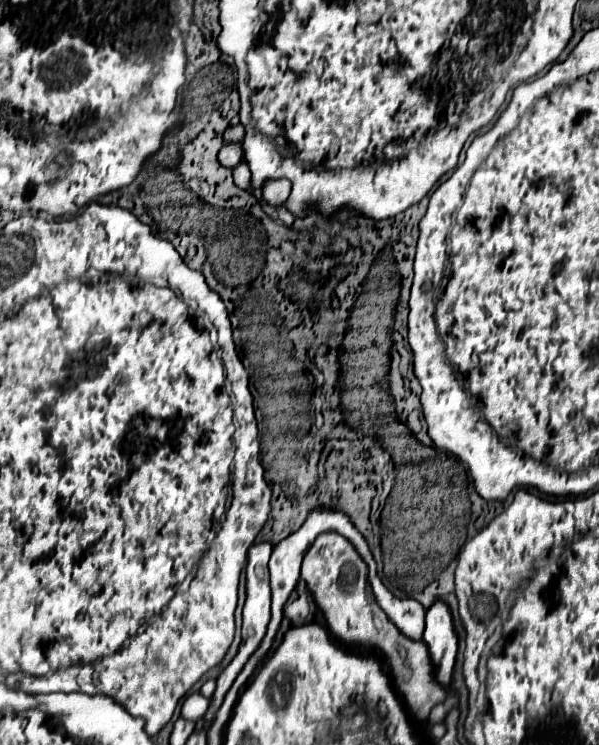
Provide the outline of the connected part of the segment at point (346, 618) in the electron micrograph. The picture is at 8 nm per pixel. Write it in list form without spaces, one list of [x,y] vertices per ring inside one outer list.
[[[329,532],[319,536],[319,540],[315,540],[315,544],[305,554],[301,578],[307,582],[313,602],[323,612],[325,622],[333,636],[337,636],[347,644],[359,644],[381,650],[391,668],[393,684],[401,694],[409,712],[415,712],[417,716],[417,692],[419,692],[419,712],[423,712],[423,716],[429,716],[429,710],[435,704],[445,702],[447,690],[439,688],[439,684],[435,684],[433,676],[429,674],[431,662],[427,660],[427,648],[423,648],[423,642],[407,640],[387,620],[385,612],[375,604],[375,598],[371,598],[371,586],[367,584],[367,564],[361,560],[355,548],[347,540],[343,540],[343,536]]]

